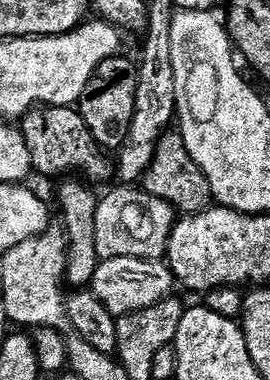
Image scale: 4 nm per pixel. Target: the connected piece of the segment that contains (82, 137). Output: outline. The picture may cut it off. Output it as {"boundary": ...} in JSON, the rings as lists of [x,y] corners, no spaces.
{"boundary":[[[52,105],[50,107],[35,107],[22,118],[21,128],[34,164],[38,172],[52,179],[63,179],[68,175],[82,175],[84,178],[103,177],[107,173],[107,161],[104,150],[93,139],[85,119],[79,114],[78,108],[66,105]]]}

